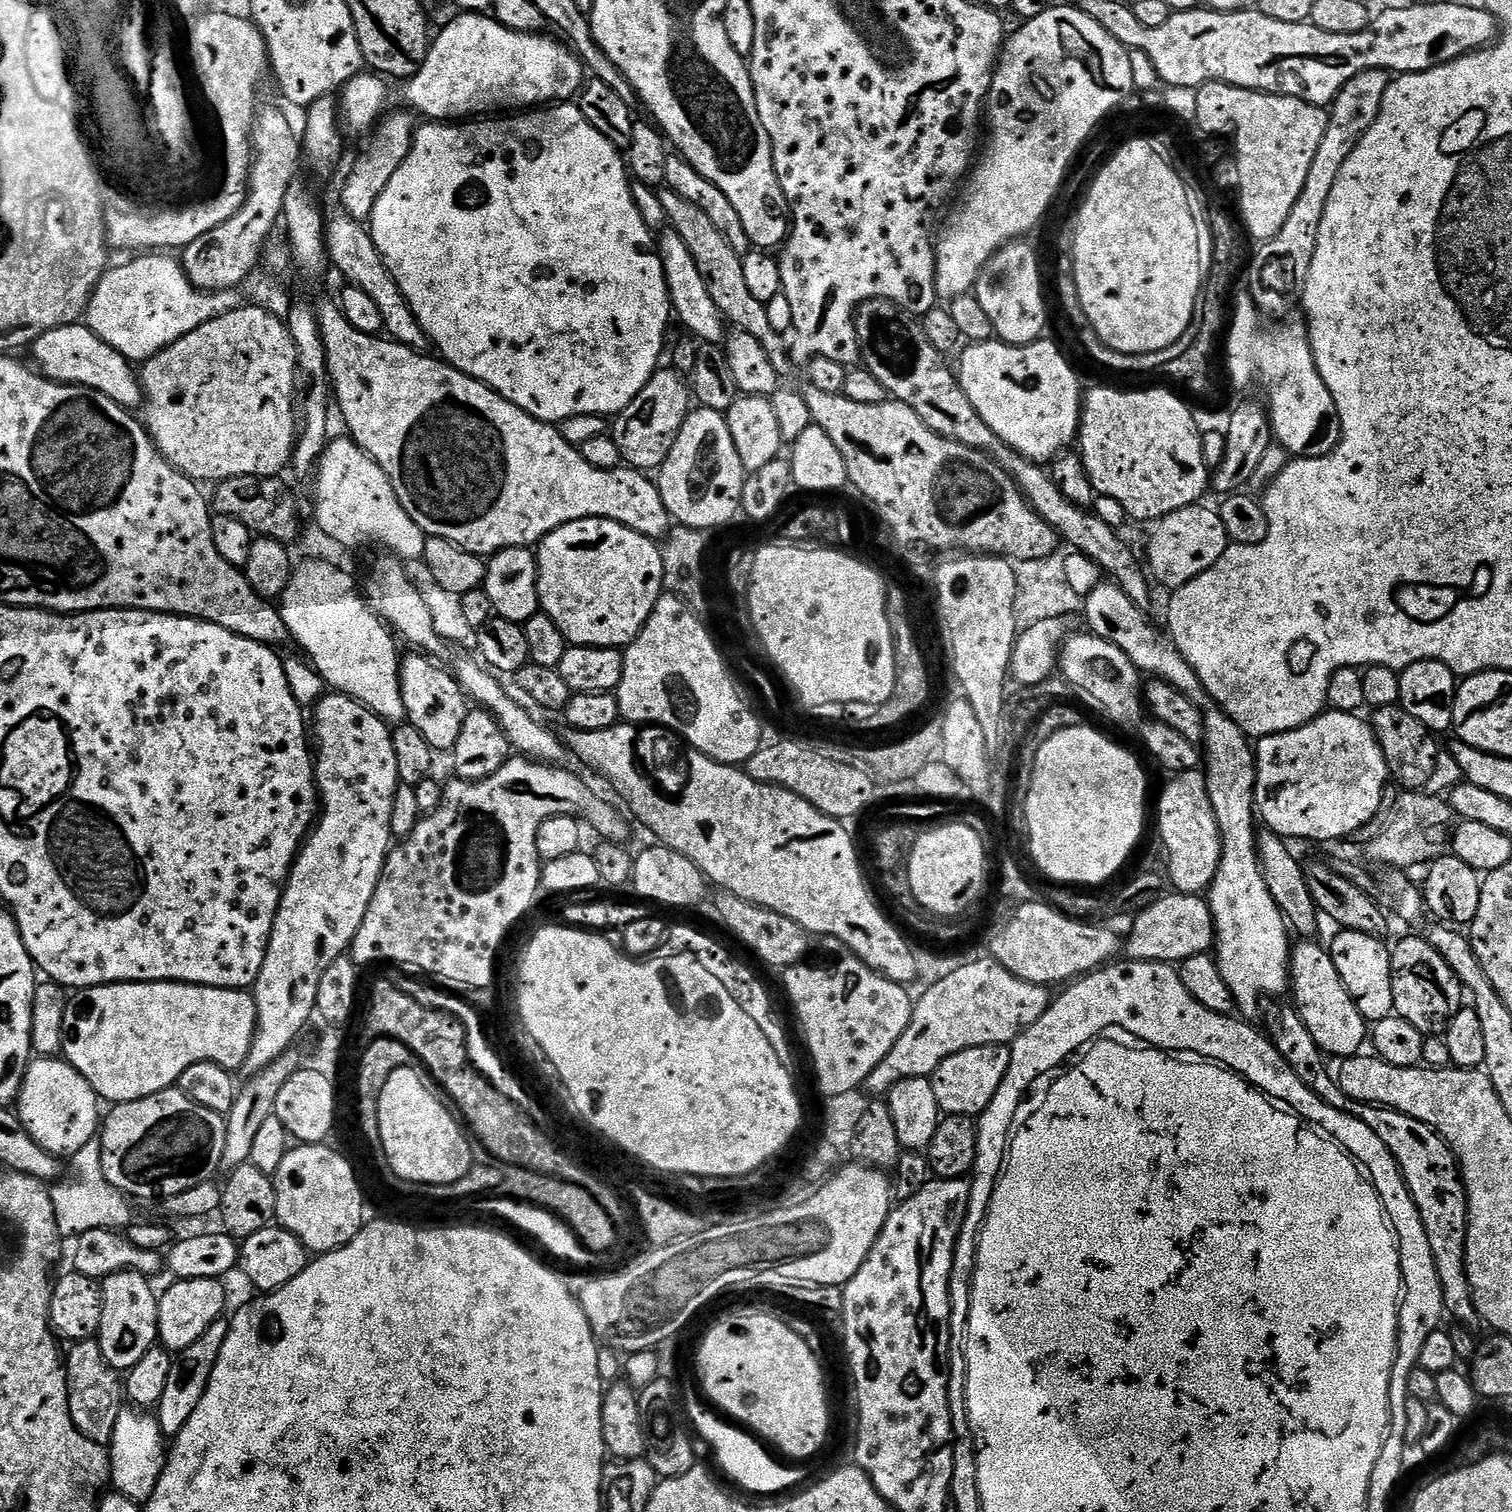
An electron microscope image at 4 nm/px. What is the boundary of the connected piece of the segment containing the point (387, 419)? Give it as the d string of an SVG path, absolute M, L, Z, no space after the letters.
M332 302L332 304L319 305L318 315L320 318L320 336L324 339L324 348L328 351L330 384L334 389L335 403L336 400L340 403L340 412L344 415L344 424L348 427L347 435L355 440L361 450L366 455L371 456L374 462L378 462L380 469L390 478L398 502L402 502L406 514L410 514L410 518L414 518L414 522L424 531L425 537L441 536L458 546L462 546L462 550L485 558L491 558L497 552L507 548L532 548L539 545L540 541L554 530L558 530L570 522L589 520L590 518L613 520L655 541L667 537L670 531L670 517L662 502L662 494L657 481L655 479L647 480L644 477L647 475L643 471L627 466L611 468L610 470L598 470L594 466L590 466L590 462L586 462L586 458L582 458L577 445L567 444L564 441L559 427L546 424L542 420L535 420L533 416L526 414L506 398L502 398L493 388L487 388L481 380L476 380L473 376L459 372L451 364L435 355L415 352L406 346L397 344L391 338L381 338L379 335L371 336L362 330L354 330L354 326L350 326L350 322L346 322L344 311L340 309L339 303Z

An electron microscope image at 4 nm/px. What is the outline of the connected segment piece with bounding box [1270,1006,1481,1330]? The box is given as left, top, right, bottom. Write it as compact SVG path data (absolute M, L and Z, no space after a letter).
M1288 1006L1281 1010L1270 1031L1271 1039L1276 1045L1278 1054L1286 1058L1290 1070L1310 1086L1310 1090L1317 1092L1330 1106L1343 1112L1354 1114L1382 1142L1386 1142L1386 1150L1394 1154L1404 1175L1406 1186L1414 1198L1414 1206L1418 1206L1418 1214L1422 1214L1422 1226L1426 1226L1426 1238L1430 1241L1430 1251L1434 1254L1434 1266L1438 1266L1438 1280L1442 1282L1442 1302L1445 1313L1452 1316L1457 1325L1468 1329L1475 1329L1475 1324L1481 1323L1480 1315L1476 1312L1476 1303L1472 1297L1472 1287L1466 1266L1466 1234L1468 1233L1468 1195L1464 1189L1464 1178L1460 1174L1460 1166L1452 1147L1426 1122L1418 1122L1418 1118L1410 1118L1410 1114L1402 1114L1393 1108L1384 1108L1381 1104L1367 1104L1351 1100L1340 1089L1337 1077L1324 1069L1326 1057L1323 1050L1314 1042L1305 1023Z

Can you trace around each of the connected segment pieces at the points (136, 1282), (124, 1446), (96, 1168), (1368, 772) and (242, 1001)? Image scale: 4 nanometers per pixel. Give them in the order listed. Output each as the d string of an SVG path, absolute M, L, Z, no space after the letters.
M121 1270L110 1274L100 1284L102 1294L102 1322L98 1339L102 1354L111 1368L127 1370L133 1368L146 1354L146 1350L157 1347L158 1292L152 1289L153 1281L140 1272Z
M122 1410L114 1426L110 1441L112 1458L111 1487L141 1506L147 1504L158 1486L158 1478L166 1463L166 1437L160 1431L160 1422L155 1415L144 1410Z
M95 1136L86 1146L82 1146L82 1149L70 1158L70 1164L76 1176L70 1180L61 1179L49 1189L61 1239L76 1239L89 1230L106 1229L120 1232L127 1229L134 1220L130 1208L131 1201L108 1181L105 1171L102 1170L100 1138Z
M1325 710L1306 726L1255 741L1256 806L1259 819L1277 835L1293 840L1340 840L1366 826L1385 803L1384 787L1390 784L1388 763L1376 731L1355 712Z
M117 982L79 989L69 999L63 1059L90 1082L101 1101L113 1105L171 1088L190 1066L205 1060L229 1070L243 1069L256 1033L256 998L239 988L204 988L179 982Z

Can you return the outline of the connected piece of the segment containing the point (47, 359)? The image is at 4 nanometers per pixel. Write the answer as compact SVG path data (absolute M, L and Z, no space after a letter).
M77 322L58 326L42 334L31 345L30 352L36 359L35 367L53 382L61 384L81 384L84 388L93 388L106 398L118 402L123 408L136 410L142 404L142 389L137 369L114 346L102 342L98 334L88 329L87 323Z

